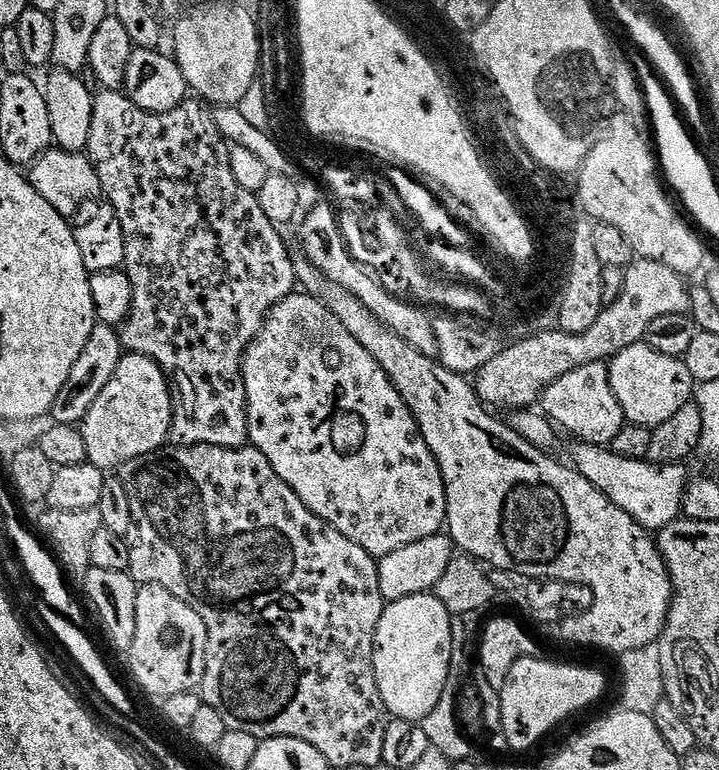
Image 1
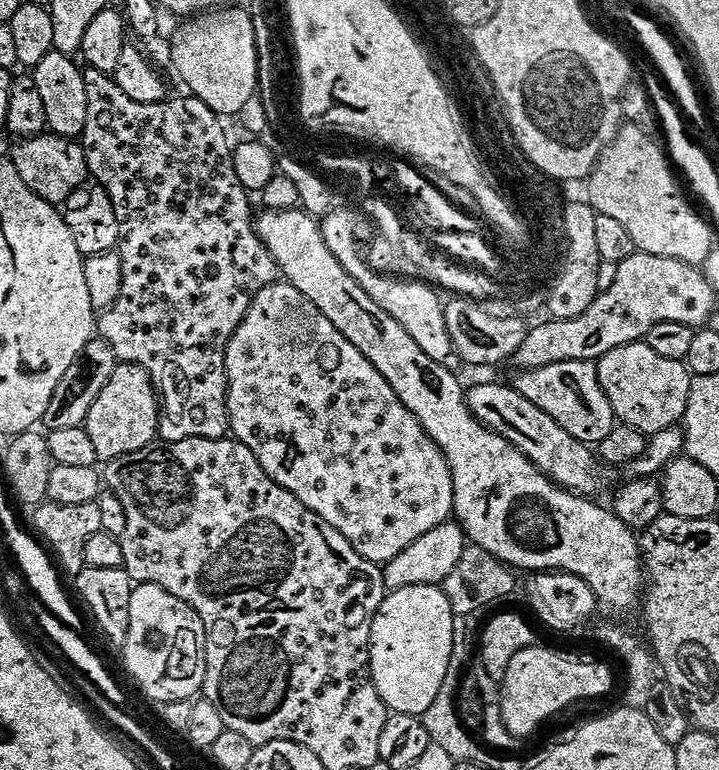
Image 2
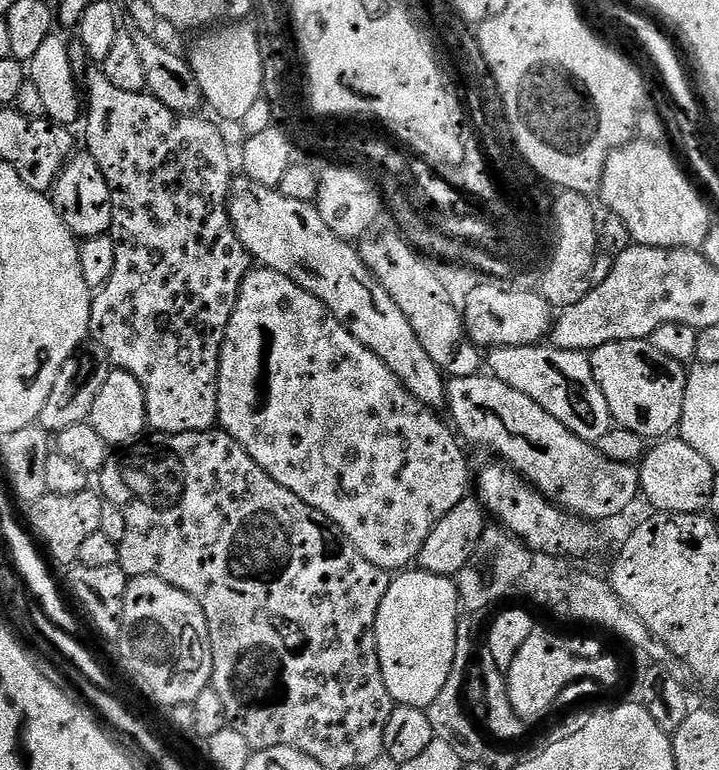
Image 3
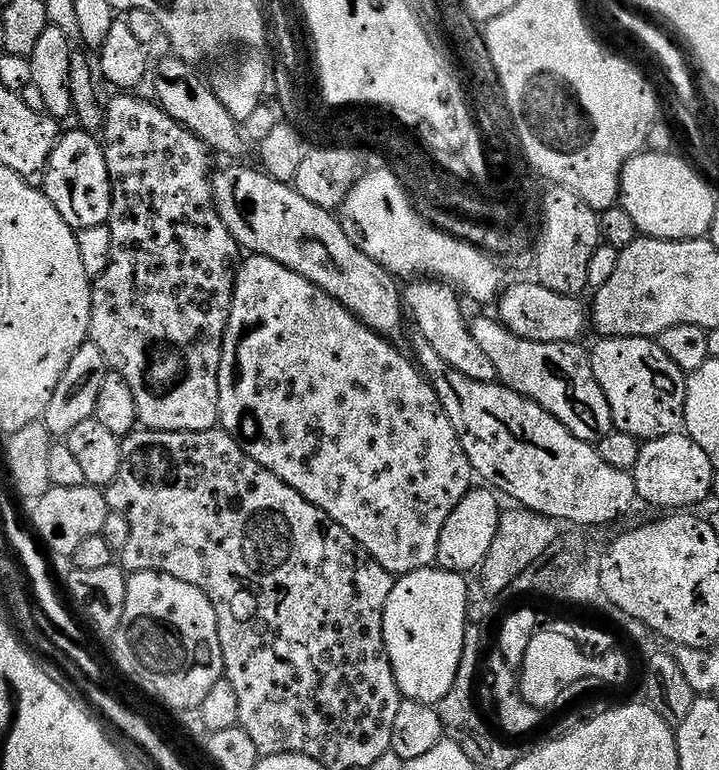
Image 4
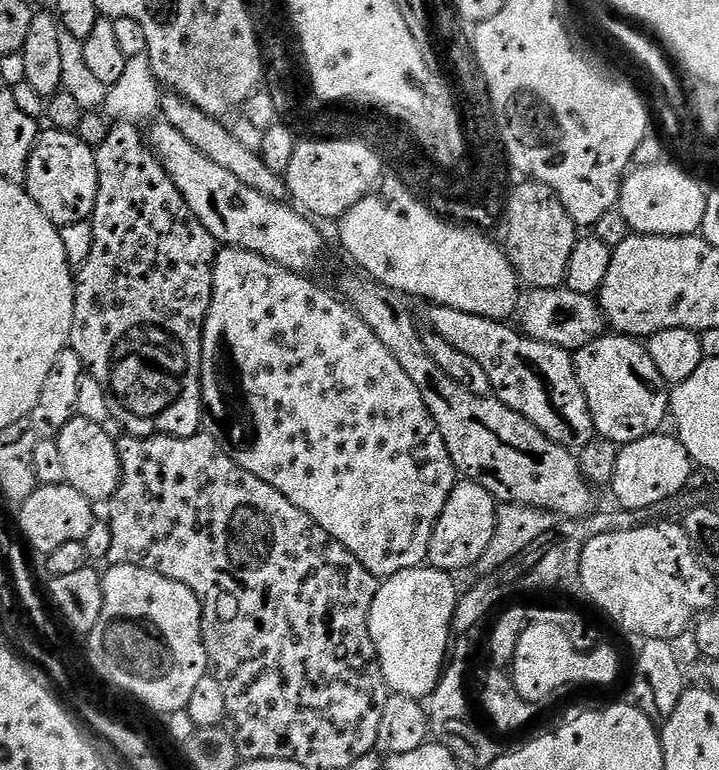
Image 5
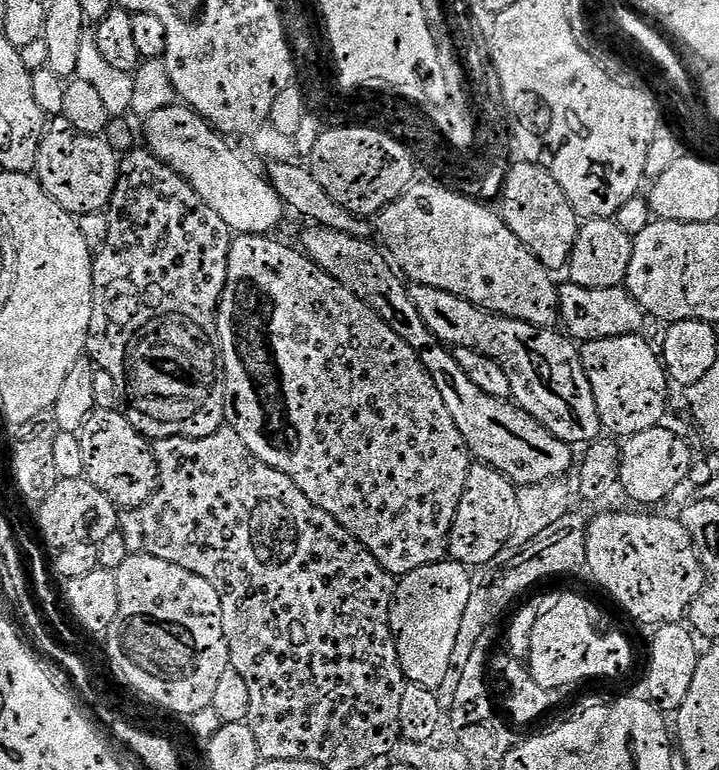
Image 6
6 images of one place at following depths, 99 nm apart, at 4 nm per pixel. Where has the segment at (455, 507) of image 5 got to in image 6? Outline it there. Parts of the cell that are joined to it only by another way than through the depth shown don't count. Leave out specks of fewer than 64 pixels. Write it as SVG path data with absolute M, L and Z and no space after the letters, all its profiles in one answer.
M473 463L468 469L466 486L462 494L462 502L458 502L458 514L452 523L452 532L448 536L447 555L453 556L460 564L476 564L472 566L488 566L503 548L509 547L512 531L515 530L516 516L519 514L519 495L517 485L498 470L486 464Z

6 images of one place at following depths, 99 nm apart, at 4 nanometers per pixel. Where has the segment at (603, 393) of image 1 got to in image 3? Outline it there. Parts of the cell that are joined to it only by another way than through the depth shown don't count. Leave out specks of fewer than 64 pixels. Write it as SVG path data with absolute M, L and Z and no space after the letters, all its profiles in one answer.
M555 346L544 347L521 348L518 352L513 348L491 349L486 356L487 371L500 384L518 390L518 394L526 394L526 398L542 406L546 414L562 422L562 426L566 426L566 430L574 433L579 440L596 446L614 428L614 421L592 373L591 359L583 352L566 352Z

